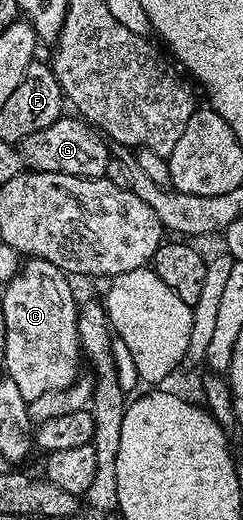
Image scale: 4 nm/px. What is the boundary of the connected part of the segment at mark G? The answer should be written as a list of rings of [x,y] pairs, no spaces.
[[[60,118],[48,125],[48,129],[40,129],[40,133],[24,137],[20,144],[23,164],[36,171],[68,173],[89,179],[103,178],[108,169],[108,161],[112,157],[112,151],[106,148],[107,140],[85,119],[73,118]]]

